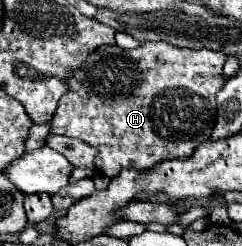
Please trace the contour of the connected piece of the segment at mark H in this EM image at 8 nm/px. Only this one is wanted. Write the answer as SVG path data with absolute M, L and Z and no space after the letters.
M147 41L129 51L119 45L103 45L89 53L81 67L67 79L69 91L61 97L57 111L49 121L51 135L77 137L97 149L95 167L109 179L117 177L125 167L147 171L163 161L187 159L197 145L209 139L215 125L215 93L223 87L223 63L223 53L181 49L165 41Z

